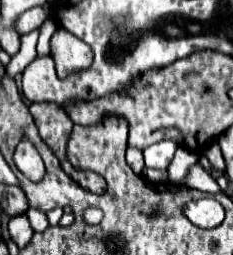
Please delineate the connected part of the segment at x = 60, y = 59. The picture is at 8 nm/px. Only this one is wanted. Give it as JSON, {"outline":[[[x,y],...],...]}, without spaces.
{"outline":[[[57,28],[57,32],[51,38],[51,56],[55,58],[57,76],[63,70],[63,74],[59,76],[61,80],[75,71],[88,68],[93,61],[91,48],[63,28]]]}

